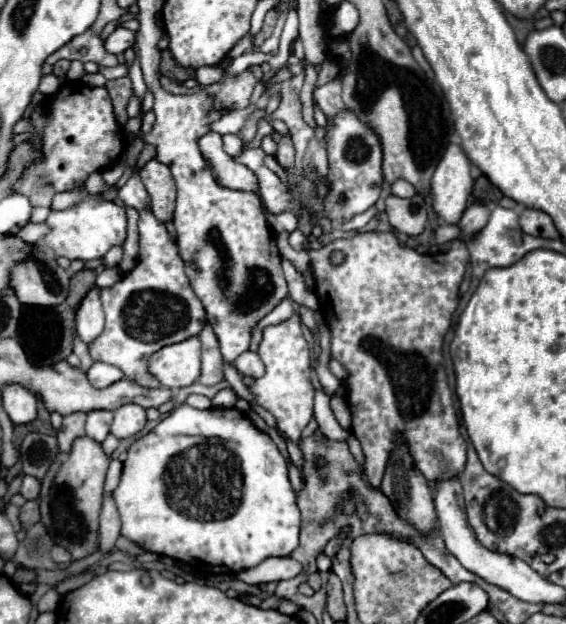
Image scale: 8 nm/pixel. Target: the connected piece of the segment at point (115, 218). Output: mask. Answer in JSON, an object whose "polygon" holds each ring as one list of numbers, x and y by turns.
{"polygon":[[86,194,78,204,66,210,50,210,44,224,50,228,46,236,40,238,44,248,50,248,56,256,64,256,68,260,94,260,102,258,112,246,122,244,126,240,126,210,124,206,104,200,100,194]]}

